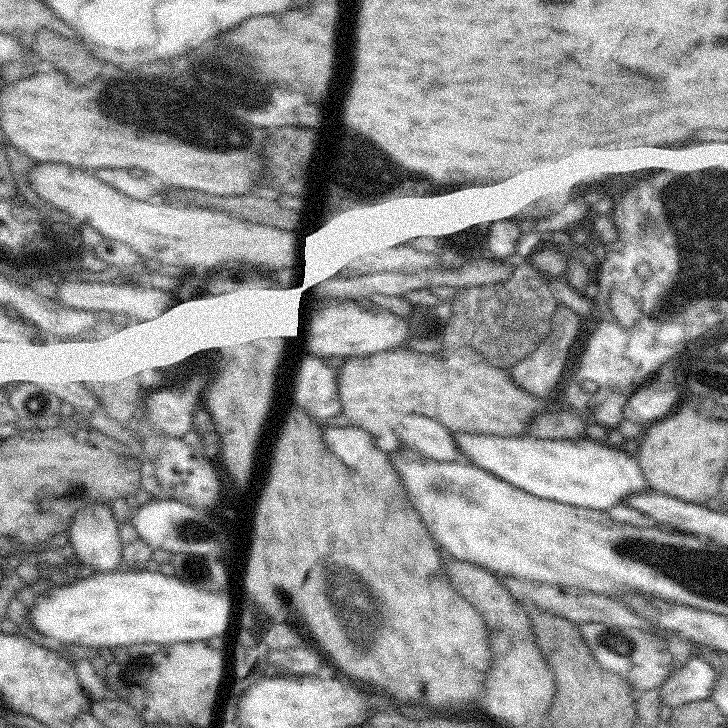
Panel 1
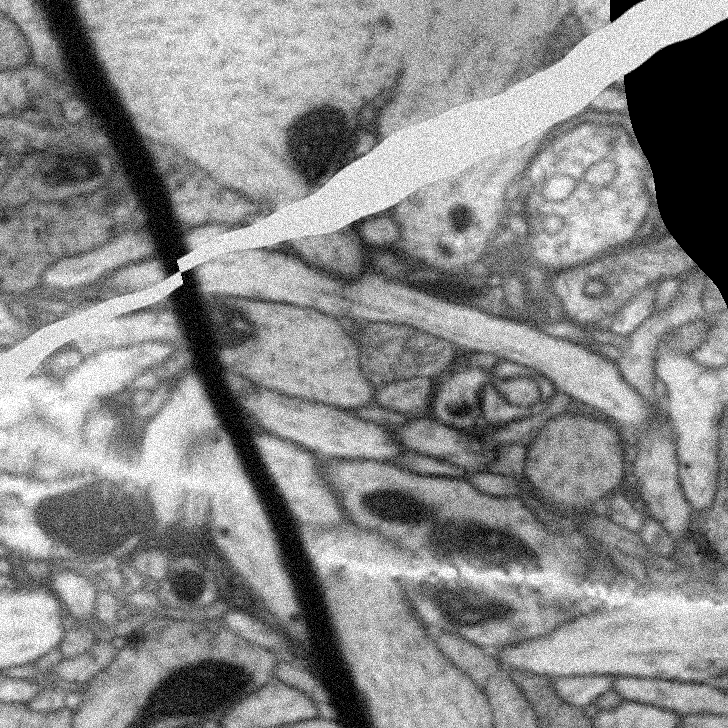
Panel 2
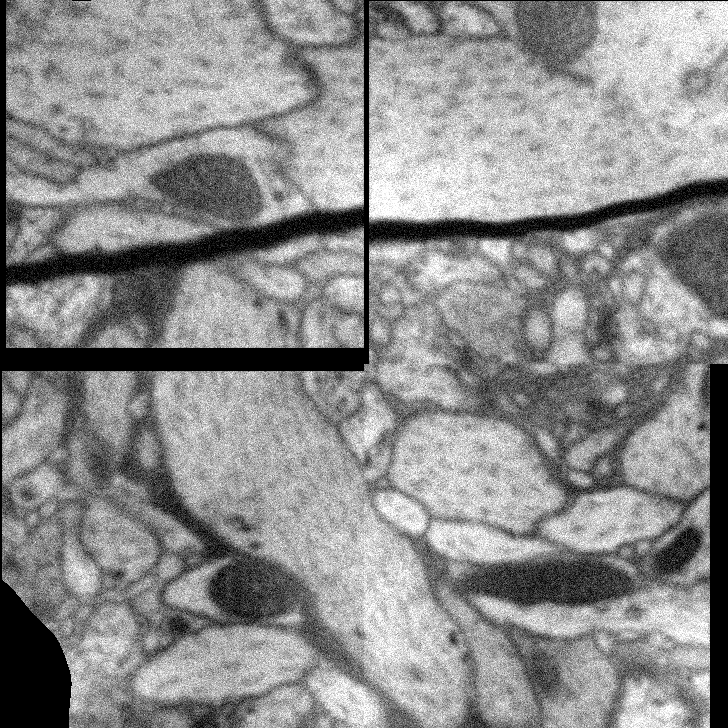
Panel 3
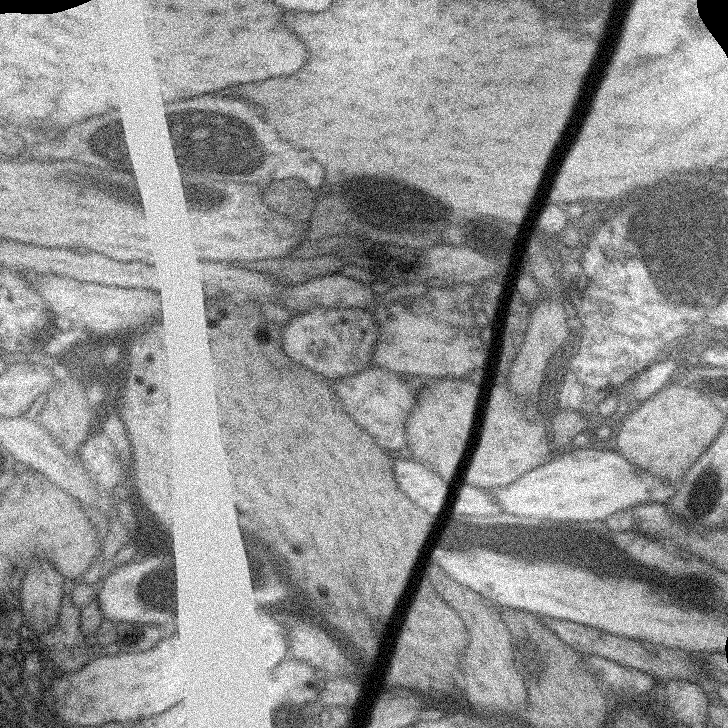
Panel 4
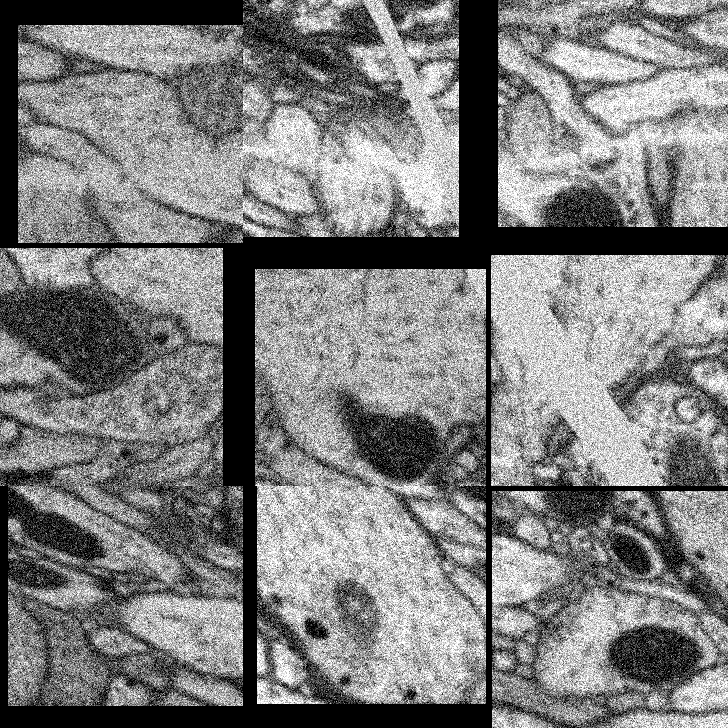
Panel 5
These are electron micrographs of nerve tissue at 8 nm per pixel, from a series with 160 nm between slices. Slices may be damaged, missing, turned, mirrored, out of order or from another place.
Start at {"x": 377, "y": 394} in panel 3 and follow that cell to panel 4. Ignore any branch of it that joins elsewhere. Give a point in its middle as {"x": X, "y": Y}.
{"x": 376, "y": 401}

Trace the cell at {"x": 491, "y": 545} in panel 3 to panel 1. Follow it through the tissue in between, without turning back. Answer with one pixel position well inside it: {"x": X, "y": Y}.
{"x": 422, "y": 434}

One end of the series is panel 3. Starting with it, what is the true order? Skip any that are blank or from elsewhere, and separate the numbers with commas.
3, 4, 1, 5, 2

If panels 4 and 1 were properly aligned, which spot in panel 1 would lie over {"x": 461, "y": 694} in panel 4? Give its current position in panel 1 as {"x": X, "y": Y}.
{"x": 471, "y": 681}

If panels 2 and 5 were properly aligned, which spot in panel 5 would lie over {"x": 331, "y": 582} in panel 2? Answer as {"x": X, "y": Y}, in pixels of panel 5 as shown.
{"x": 359, "y": 524}

